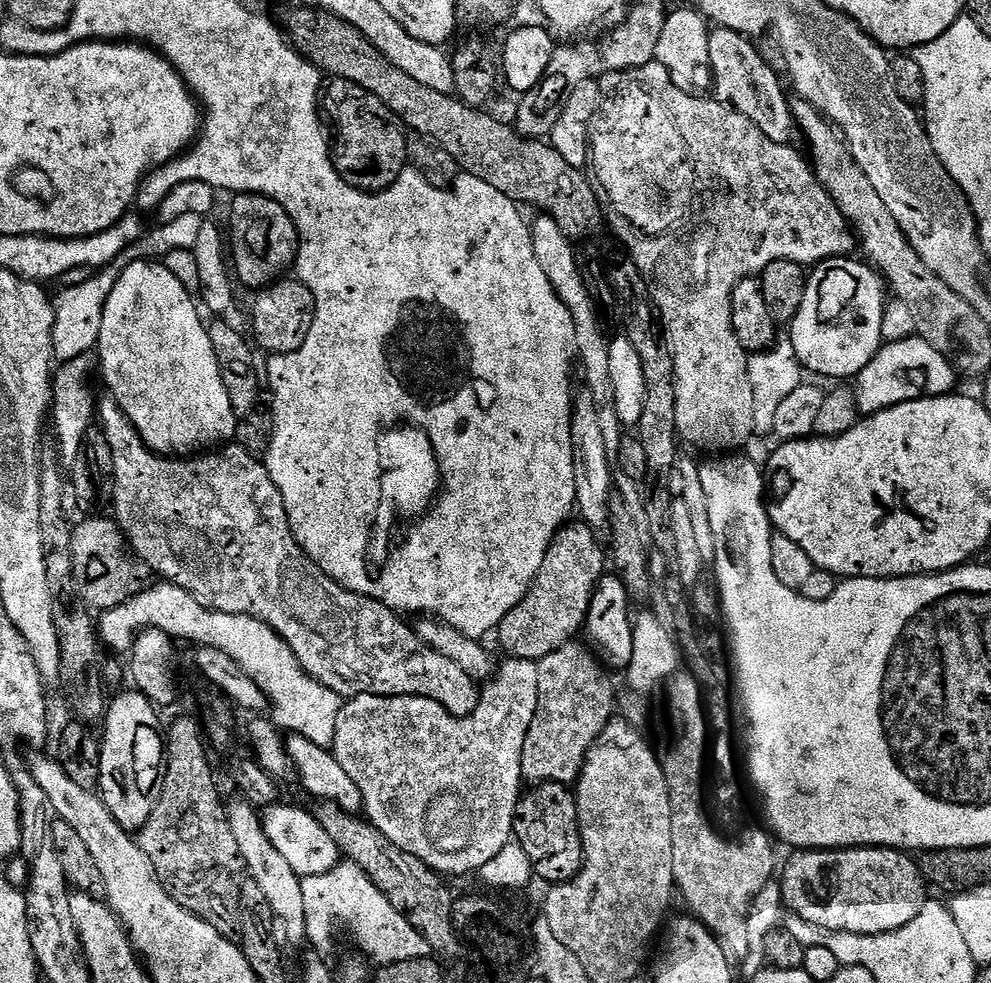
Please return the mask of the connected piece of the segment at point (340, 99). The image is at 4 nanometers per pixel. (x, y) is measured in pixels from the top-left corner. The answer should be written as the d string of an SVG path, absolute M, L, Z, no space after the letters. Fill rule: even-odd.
M333 79L331 83L332 88L325 87L322 92L322 112L325 117L332 116L336 123L334 159L340 177L361 192L383 192L396 183L410 164L405 125L396 113L364 88L348 80Z

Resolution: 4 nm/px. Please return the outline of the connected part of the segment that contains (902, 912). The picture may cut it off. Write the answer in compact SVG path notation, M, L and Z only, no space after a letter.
M834 848L831 850L807 851L800 850L788 860L788 865L783 865L782 875L779 877L778 883L783 896L783 907L787 909L791 915L802 918L806 922L814 922L814 926L822 926L827 932L849 932L850 934L866 934L873 936L874 934L882 934L883 932L893 932L902 926L906 926L906 922L910 922L914 918L918 918L918 914L922 910L926 899L926 881L924 875L920 872L920 865L911 855L905 854L903 851L895 848Z

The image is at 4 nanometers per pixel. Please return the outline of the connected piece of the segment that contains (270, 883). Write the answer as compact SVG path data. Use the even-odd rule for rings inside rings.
M229 809L228 825L238 838L238 850L240 857L244 860L247 875L258 884L259 889L266 894L266 899L273 908L275 919L282 925L289 944L304 944L306 932L306 909L302 903L302 878L294 870L290 870L290 862L282 858L275 846L270 842L266 834L261 815L252 810ZM285 928L285 930L284 930ZM289 940L289 942L288 942Z

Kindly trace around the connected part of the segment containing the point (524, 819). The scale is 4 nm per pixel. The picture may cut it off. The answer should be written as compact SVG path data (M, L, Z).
M537 784L529 789L521 795L516 808L513 837L530 858L537 879L542 878L551 885L573 880L584 864L584 847L573 789L562 784Z

